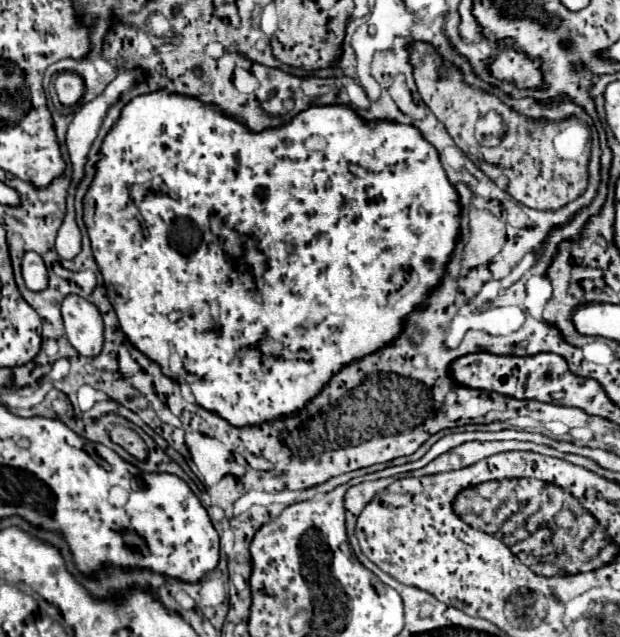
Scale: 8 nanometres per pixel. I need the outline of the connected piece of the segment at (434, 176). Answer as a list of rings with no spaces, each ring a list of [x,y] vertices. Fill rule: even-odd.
[[[158,89],[152,93],[138,95],[122,107],[118,121],[112,125],[112,129],[106,133],[102,141],[100,155],[102,157],[96,163],[94,179],[84,195],[84,209],[86,209],[84,223],[88,237],[92,241],[94,259],[104,277],[104,287],[118,315],[120,327],[138,351],[142,351],[150,361],[160,365],[166,377],[172,377],[172,381],[176,383],[188,383],[192,387],[196,405],[208,409],[210,413],[220,415],[234,427],[256,427],[266,421],[274,419],[284,421],[284,417],[294,417],[304,409],[304,405],[312,397],[316,397],[316,393],[320,393],[320,389],[324,389],[324,385],[328,385],[328,381],[336,373],[340,373],[340,369],[344,369],[344,365],[360,361],[362,357],[372,355],[380,351],[384,345],[396,341],[396,337],[400,337],[400,329],[404,327],[404,317],[408,317],[412,309],[420,309],[420,301],[428,297],[428,289],[432,289],[432,285],[440,285],[446,273],[446,265],[452,259],[456,241],[460,239],[460,215],[462,215],[460,197],[452,187],[452,183],[448,181],[448,177],[442,173],[444,167],[440,165],[436,147],[430,141],[426,141],[420,129],[416,129],[414,125],[394,123],[388,119],[366,121],[354,109],[348,109],[348,105],[312,105],[280,127],[254,133],[242,121],[236,121],[234,117],[220,113],[216,105],[202,103],[202,107],[190,107],[184,95]],[[366,161],[368,161],[368,177],[356,177],[350,171],[350,163],[366,163]],[[154,177],[156,177],[154,193],[146,195],[138,209],[136,205],[132,205],[128,185],[146,183],[152,181]],[[160,185],[166,185],[168,191],[174,193],[174,197],[164,195],[160,191]],[[90,201],[94,201],[92,217],[88,217]],[[138,213],[144,217],[148,235],[144,235],[142,231],[142,223],[136,217]],[[212,215],[218,215],[224,227],[230,227],[238,233],[248,233],[256,241],[256,247],[266,255],[266,275],[260,297],[250,293],[254,281],[244,267],[240,267],[240,271],[234,273],[228,269],[228,263],[222,253],[222,243],[214,239],[210,231]],[[264,339],[266,347],[268,343],[272,347],[270,353],[266,347],[264,351],[258,347],[258,343]]]

